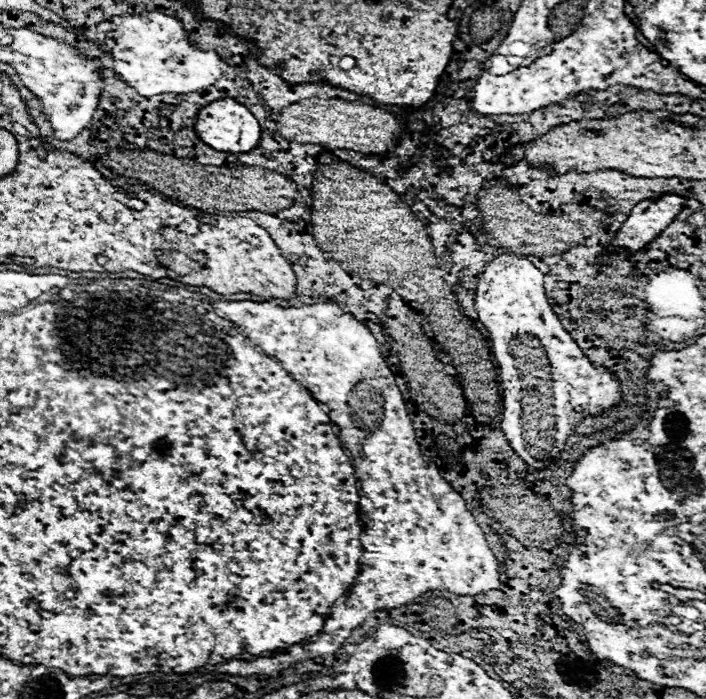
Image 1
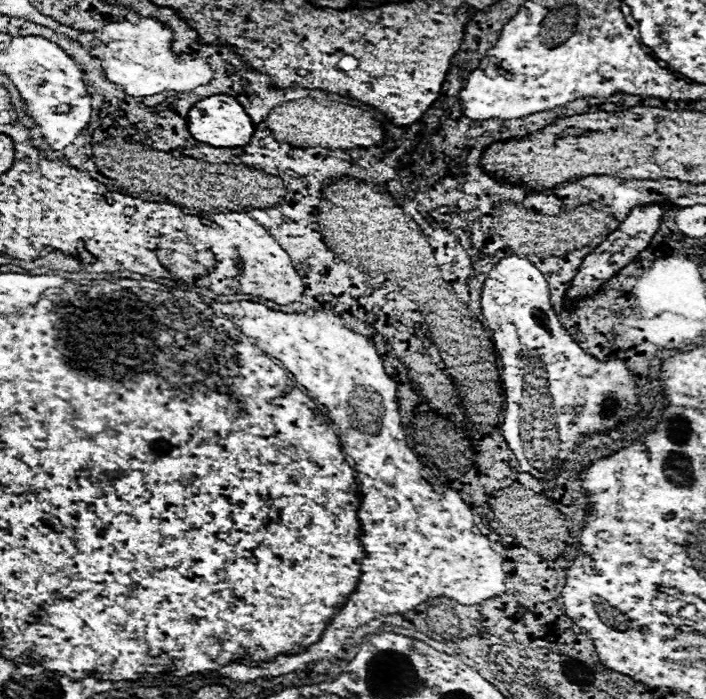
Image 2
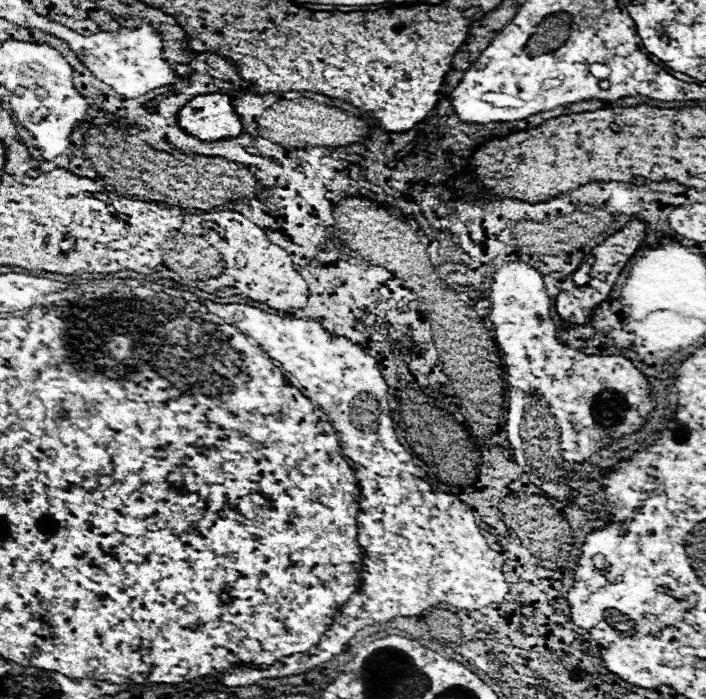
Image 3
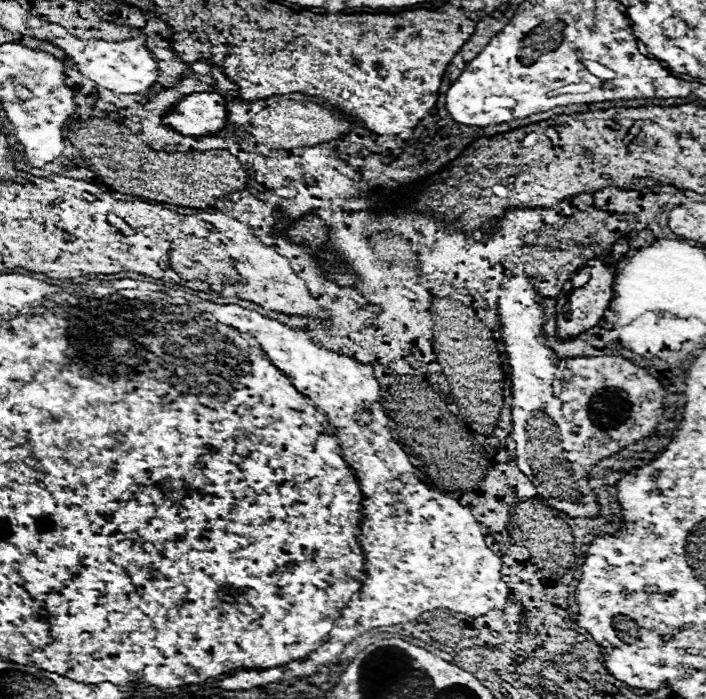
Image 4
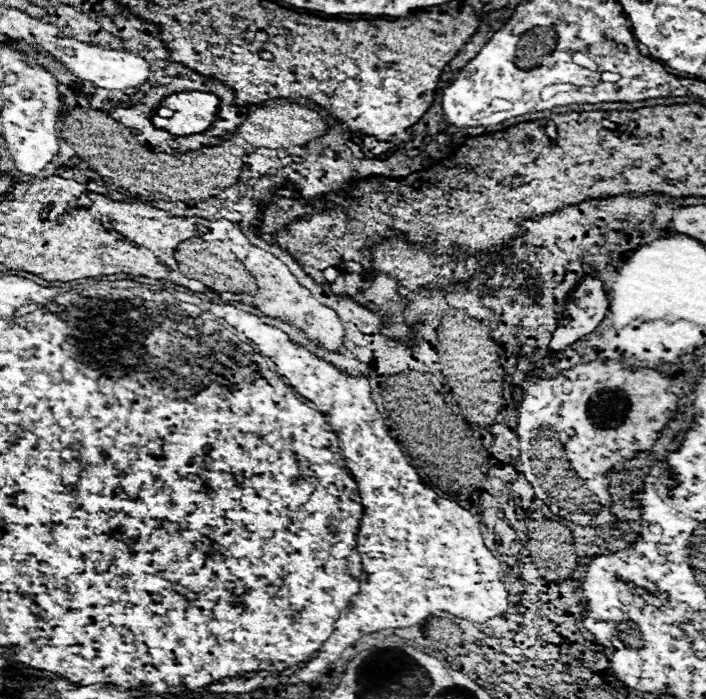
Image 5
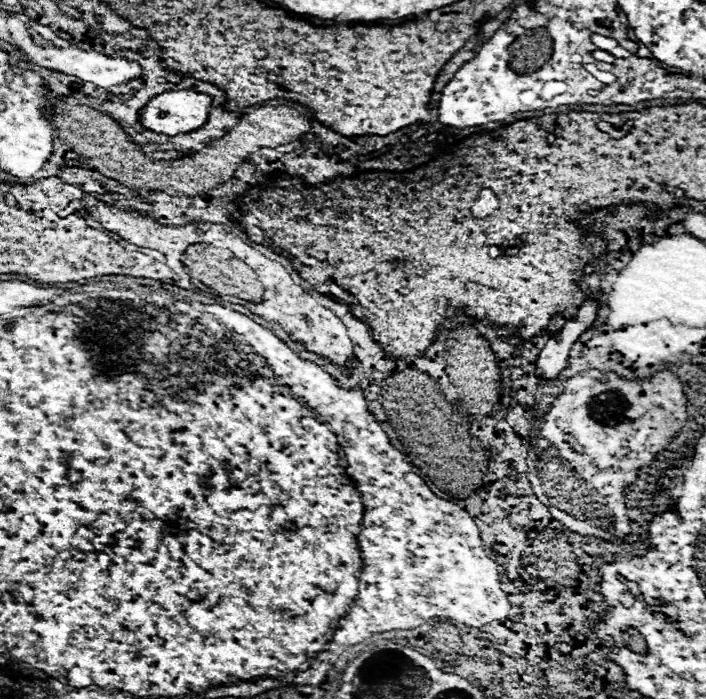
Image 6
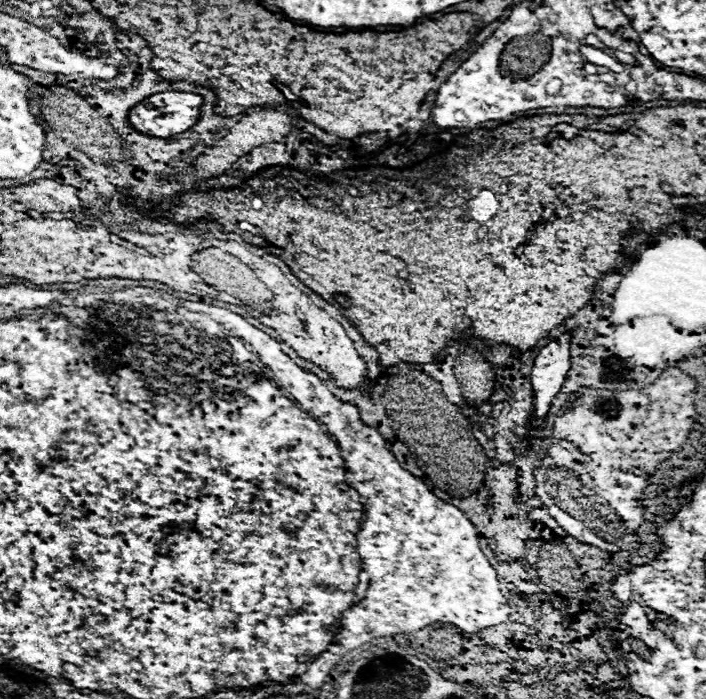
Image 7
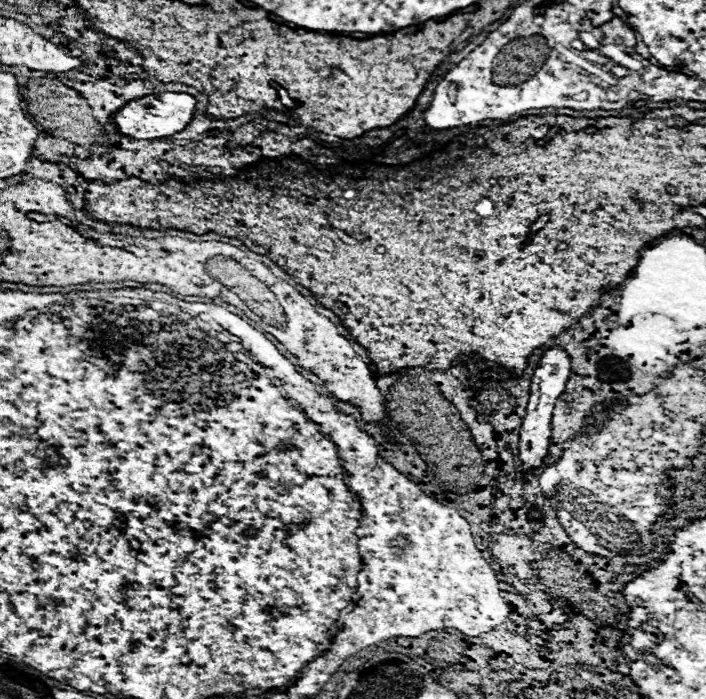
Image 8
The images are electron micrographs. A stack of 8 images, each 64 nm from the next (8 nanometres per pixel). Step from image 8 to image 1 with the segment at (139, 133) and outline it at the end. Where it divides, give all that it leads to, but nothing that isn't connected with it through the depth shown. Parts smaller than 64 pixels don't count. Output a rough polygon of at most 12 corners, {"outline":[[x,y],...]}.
{"outline":[[232,98],[196,114],[194,132],[220,152],[248,152],[258,120]]}

